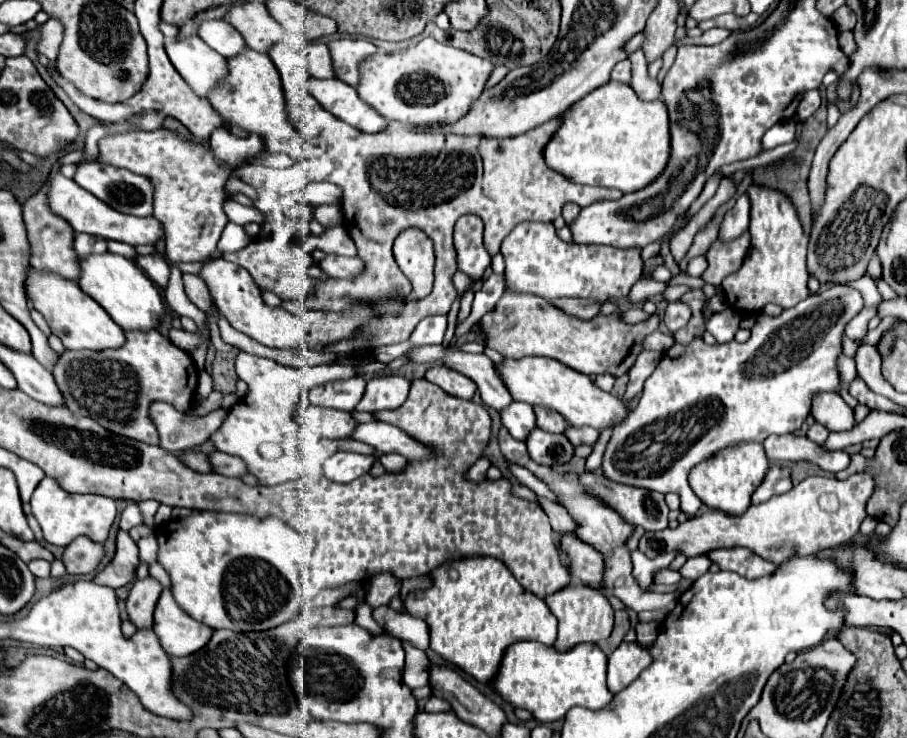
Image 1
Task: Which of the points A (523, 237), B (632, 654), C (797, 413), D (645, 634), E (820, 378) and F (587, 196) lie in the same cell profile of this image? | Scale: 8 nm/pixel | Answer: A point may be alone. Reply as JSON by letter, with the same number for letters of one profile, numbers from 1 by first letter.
{"A":1,"B":2,"C":3,"D":4,"E":3,"F":5}

